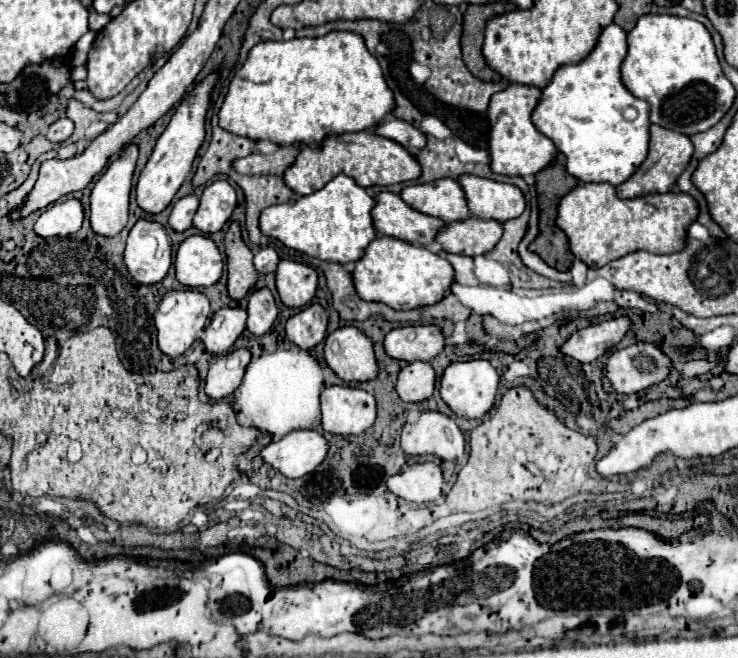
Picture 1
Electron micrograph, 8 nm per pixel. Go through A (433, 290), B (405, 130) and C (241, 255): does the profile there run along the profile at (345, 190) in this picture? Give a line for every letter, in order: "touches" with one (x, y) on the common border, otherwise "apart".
A: touches (363, 251)
B: apart
C: apart

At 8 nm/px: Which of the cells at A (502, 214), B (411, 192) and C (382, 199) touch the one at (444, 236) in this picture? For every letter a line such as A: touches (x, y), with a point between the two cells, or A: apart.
A: touches (487, 219)
B: touches (457, 220)
C: touches (438, 230)

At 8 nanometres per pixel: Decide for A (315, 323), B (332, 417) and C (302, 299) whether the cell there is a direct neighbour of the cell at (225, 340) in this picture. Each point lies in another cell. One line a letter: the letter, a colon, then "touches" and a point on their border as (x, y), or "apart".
A: apart
B: apart
C: apart

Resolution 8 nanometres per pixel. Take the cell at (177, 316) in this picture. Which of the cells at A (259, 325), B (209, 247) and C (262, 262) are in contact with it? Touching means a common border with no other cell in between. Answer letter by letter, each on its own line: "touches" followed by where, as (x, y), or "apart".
A: apart
B: touches (193, 287)
C: apart

